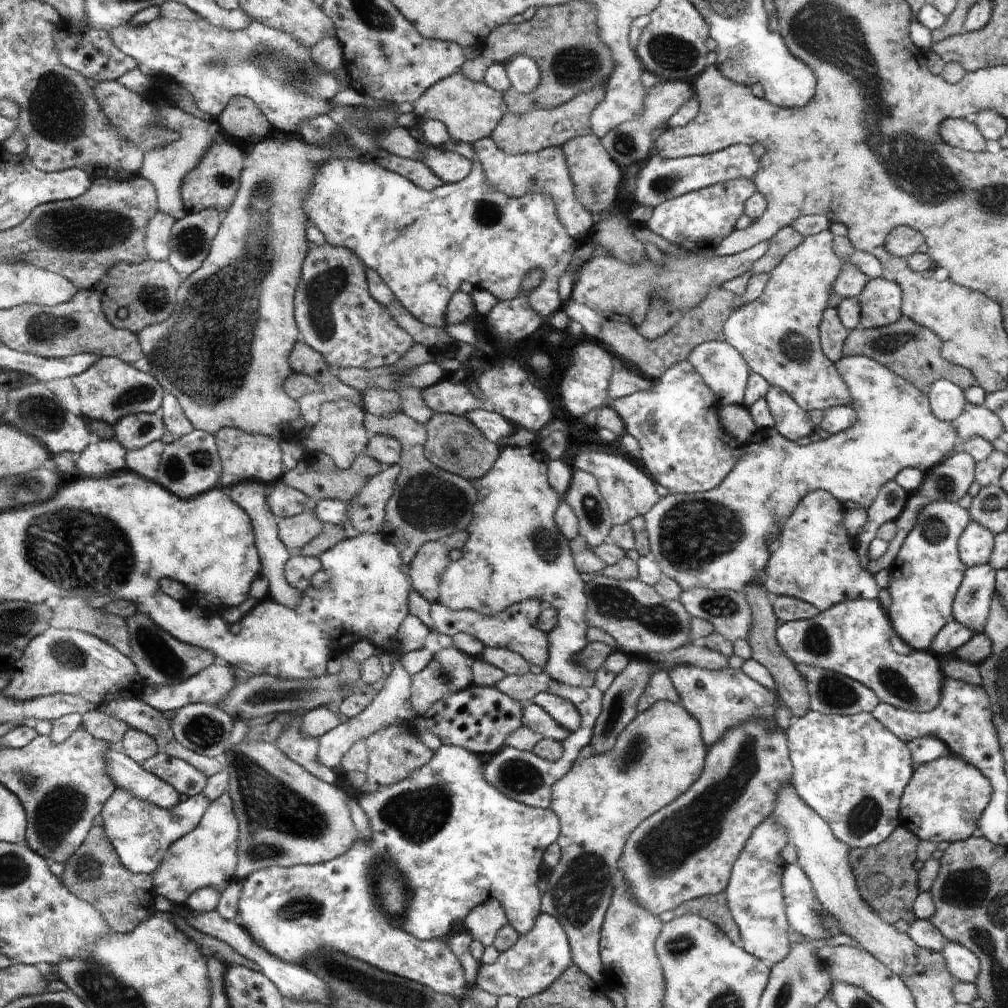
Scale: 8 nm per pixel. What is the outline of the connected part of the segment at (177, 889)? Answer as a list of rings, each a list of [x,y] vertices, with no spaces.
[[[228,792],[211,802],[192,832],[170,845],[163,864],[152,874],[154,894],[165,896],[174,905],[186,906],[187,898],[199,888],[222,892],[238,879],[239,821]]]

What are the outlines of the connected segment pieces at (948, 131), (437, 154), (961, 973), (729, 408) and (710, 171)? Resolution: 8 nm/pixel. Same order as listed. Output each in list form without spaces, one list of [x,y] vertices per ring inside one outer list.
[[[947,118],[940,124],[943,141],[960,150],[984,151],[984,137],[970,119]]]
[[[419,142],[421,161],[446,184],[457,183],[471,172],[472,161],[457,152]]]
[[[947,941],[941,952],[947,960],[952,976],[963,983],[975,983],[981,969],[978,957],[965,946]]]
[[[721,405],[719,423],[742,446],[756,431],[752,415],[744,405]]]
[[[730,145],[727,149],[707,154],[666,159],[653,157],[636,175],[634,199],[640,205],[658,207],[664,201],[670,201],[685,194],[706,189],[735,179],[746,179],[755,184],[755,177],[760,170],[760,159],[750,149],[750,145]]]

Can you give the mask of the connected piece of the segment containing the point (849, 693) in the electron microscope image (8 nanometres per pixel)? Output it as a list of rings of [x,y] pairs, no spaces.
[[[798,663],[796,666],[806,680],[807,689],[810,691],[810,710],[812,711],[818,711],[825,715],[871,713],[882,701],[875,691],[854,679],[814,665]]]

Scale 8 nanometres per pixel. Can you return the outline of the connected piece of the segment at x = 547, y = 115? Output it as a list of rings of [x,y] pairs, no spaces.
[[[598,86],[577,94],[566,104],[553,109],[538,109],[523,115],[508,111],[492,131],[490,138],[506,154],[537,153],[548,147],[560,147],[566,141],[577,136],[592,134],[589,121],[591,112],[605,97],[605,87]]]

